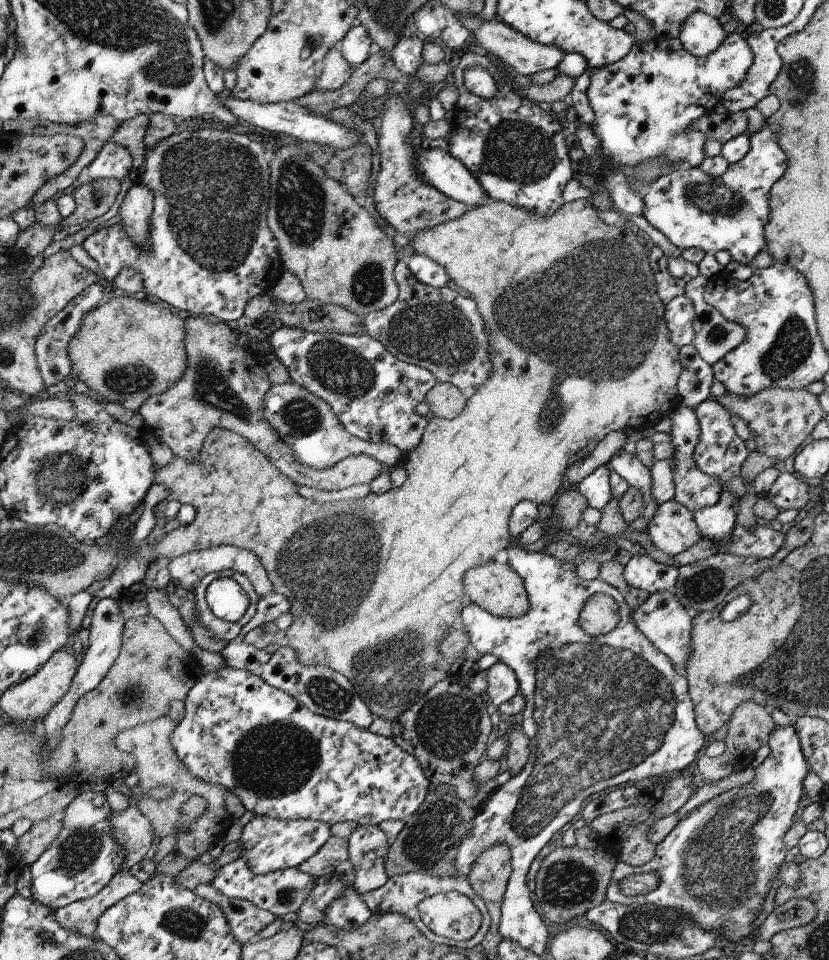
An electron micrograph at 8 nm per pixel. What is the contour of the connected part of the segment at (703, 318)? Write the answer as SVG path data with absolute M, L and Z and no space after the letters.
M701 277L692 281L687 289L687 293L695 300L695 318L693 319L693 328L695 338L693 346L697 349L700 357L710 365L719 362L728 352L735 350L746 338L745 329L733 321L728 321L722 314L701 299L701 287L699 284L703 280Z

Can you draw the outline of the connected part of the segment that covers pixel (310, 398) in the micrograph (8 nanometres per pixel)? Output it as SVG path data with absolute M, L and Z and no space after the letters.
M296 382L273 385L266 394L264 406L264 418L268 420L269 426L276 430L294 456L307 466L326 469L351 455L366 454L381 464L394 468L402 455L396 446L389 443L370 443L350 435L324 399L317 398Z

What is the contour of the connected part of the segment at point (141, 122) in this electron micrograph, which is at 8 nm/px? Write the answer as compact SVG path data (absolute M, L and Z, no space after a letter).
M139 115L138 117L122 121L113 136L105 142L118 144L132 152L133 169L132 176L138 178L142 174L146 148L143 137L149 126L149 115Z

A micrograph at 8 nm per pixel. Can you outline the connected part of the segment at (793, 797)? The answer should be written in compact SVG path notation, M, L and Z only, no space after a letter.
M793 724L788 727L776 727L770 736L769 745L770 755L755 769L756 774L749 784L716 796L691 811L686 818L682 818L666 839L655 846L655 854L647 864L631 867L618 860L607 889L607 900L621 902L621 896L616 896L616 885L619 885L621 879L637 873L656 873L660 880L656 890L644 898L636 896L635 904L646 902L687 913L702 929L720 931L721 939L730 938L736 942L745 937L753 937L752 924L766 901L770 887L774 886L772 880L789 851L784 845L783 837L795 822L794 817L800 808L800 800L802 795L806 794L803 784L810 772Z

